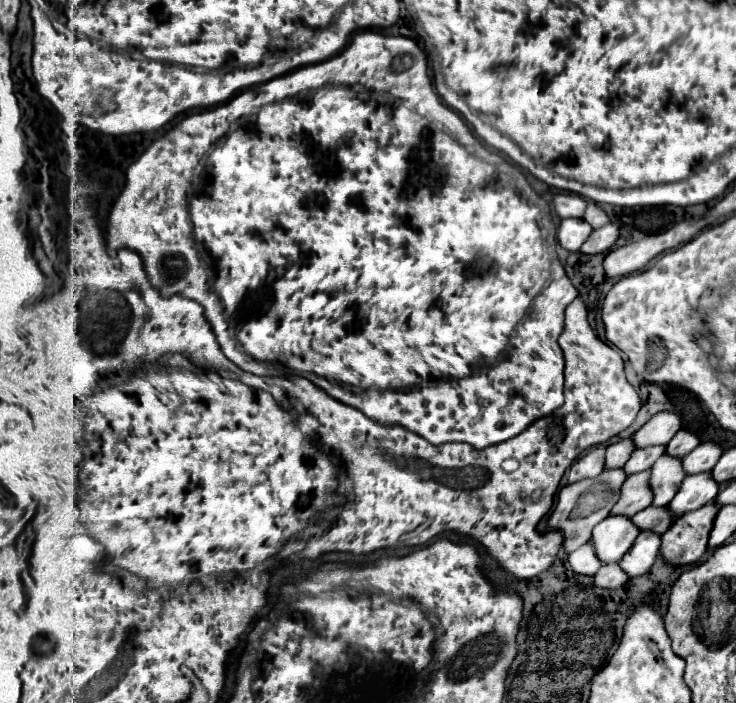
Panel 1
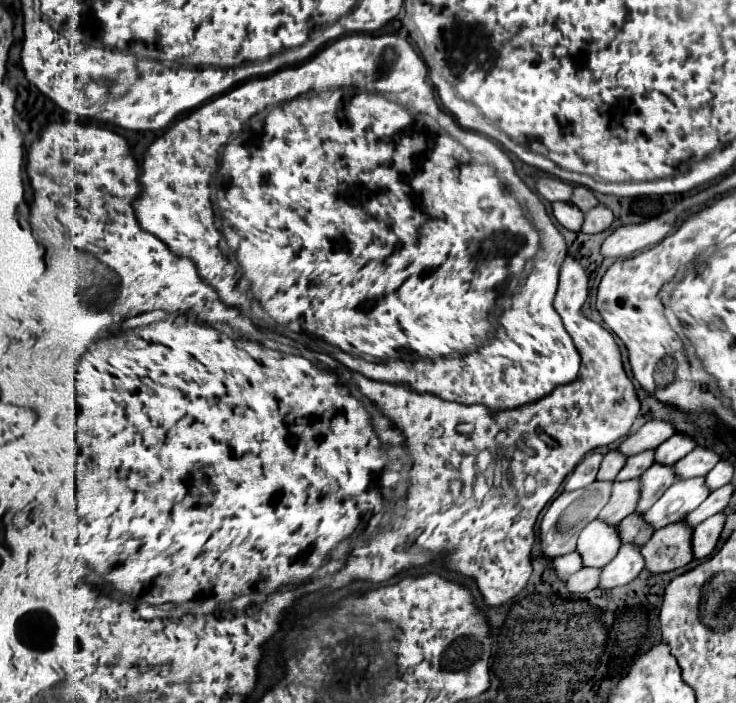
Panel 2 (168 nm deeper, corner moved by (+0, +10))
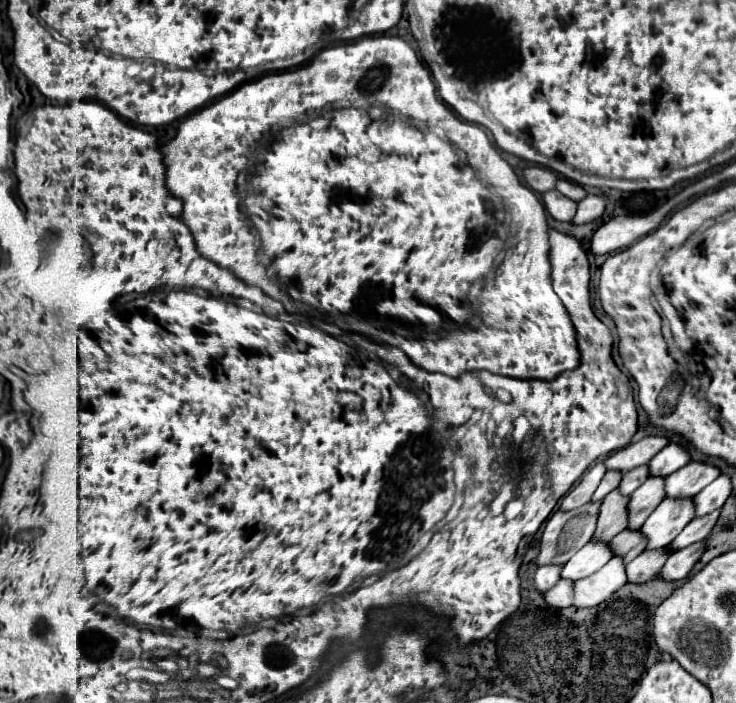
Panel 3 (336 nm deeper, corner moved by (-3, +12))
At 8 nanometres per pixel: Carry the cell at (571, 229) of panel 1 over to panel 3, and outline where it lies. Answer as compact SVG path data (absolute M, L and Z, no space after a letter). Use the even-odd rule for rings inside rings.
M557 190L543 194L543 206L555 220L563 220L563 222L571 222L575 216L575 208L577 208L577 204L573 200L565 198Z

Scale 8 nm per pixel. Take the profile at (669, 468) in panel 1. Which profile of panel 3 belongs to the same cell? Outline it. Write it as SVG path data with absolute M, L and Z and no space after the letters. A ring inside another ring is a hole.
M647 478L641 488L635 490L629 498L627 514L629 514L629 530L641 530L643 522L649 518L649 514L663 502L665 498L665 480L661 478Z

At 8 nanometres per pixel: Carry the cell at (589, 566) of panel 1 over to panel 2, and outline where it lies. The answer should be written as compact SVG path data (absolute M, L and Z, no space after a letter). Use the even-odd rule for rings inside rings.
M570 552L566 556L560 556L554 560L554 568L556 568L556 574L562 578L562 580L568 580L576 570L582 570L584 564L580 562L580 552Z

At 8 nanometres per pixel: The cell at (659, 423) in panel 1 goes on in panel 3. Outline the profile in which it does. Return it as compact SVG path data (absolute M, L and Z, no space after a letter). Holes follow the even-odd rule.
M647 436L635 444L629 444L627 448L621 448L613 452L611 456L605 458L605 468L607 470L617 470L617 472L629 472L637 466L649 464L649 460L663 448L667 446L665 436Z

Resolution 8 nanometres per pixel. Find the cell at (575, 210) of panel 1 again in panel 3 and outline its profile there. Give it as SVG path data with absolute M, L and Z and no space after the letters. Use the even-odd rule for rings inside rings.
M529 166L529 168L523 170L523 180L531 190L543 194L543 192L555 188L557 174L551 172L549 168L545 168L545 166Z

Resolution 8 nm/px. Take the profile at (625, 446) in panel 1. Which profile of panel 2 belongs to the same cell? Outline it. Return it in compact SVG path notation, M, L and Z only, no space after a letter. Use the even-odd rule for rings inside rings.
M610 450L602 460L602 466L600 466L600 472L598 472L598 480L614 480L624 464L626 464L626 458L620 456L618 450Z

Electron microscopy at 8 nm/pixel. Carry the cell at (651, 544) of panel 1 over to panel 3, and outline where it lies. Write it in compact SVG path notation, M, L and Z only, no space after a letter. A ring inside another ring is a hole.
M613 556L601 570L595 574L577 580L573 584L573 606L575 608L591 608L613 596L627 582L625 564L619 556Z

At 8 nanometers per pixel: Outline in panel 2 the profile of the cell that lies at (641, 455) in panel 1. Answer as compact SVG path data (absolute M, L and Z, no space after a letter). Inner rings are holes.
M644 450L632 458L626 460L624 468L618 472L616 480L630 480L630 478L640 478L648 466L654 464L654 450Z

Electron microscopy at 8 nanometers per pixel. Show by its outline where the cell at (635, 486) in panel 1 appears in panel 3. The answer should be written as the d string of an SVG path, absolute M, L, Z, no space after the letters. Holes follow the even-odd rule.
M613 490L599 508L599 522L593 540L609 544L619 532L627 528L627 502L629 498L621 496L619 490Z

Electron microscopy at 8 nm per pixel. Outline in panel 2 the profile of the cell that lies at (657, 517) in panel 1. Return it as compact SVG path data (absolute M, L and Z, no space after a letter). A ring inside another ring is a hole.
M634 512L634 514L630 514L628 518L624 518L620 522L618 530L620 530L622 542L634 542L634 544L642 546L642 544L646 544L650 540L650 536L654 532L654 526L648 524L642 514Z

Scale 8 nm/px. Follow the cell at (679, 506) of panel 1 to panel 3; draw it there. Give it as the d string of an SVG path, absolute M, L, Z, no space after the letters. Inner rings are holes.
M665 498L641 528L647 538L647 550L669 546L671 540L695 518L693 500L669 500Z

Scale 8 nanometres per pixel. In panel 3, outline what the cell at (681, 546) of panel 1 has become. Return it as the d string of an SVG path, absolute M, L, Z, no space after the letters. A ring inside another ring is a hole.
M645 550L645 552L641 552L633 562L629 562L625 566L627 582L643 584L643 582L653 580L661 572L663 562L667 560L667 556L669 554L663 552L663 550Z

